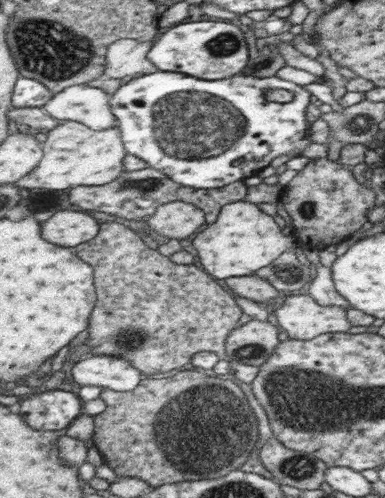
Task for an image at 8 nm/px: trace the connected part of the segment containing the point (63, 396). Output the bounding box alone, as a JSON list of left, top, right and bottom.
[19,391,84,431]

